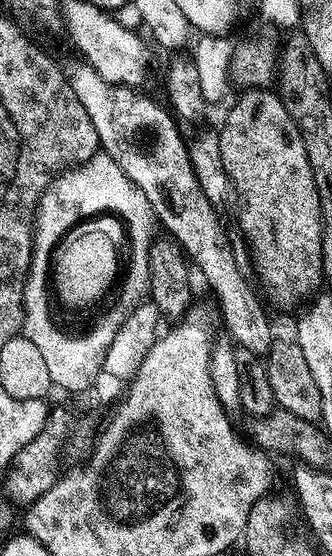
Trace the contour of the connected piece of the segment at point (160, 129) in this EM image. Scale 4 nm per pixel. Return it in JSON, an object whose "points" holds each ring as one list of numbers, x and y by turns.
{"points":[[86,62,81,63,81,68,76,73,71,73,70,83,78,102,86,106,86,114,90,114,90,122,94,122,94,130,98,130,100,148,107,152,110,158,114,158,114,162,118,162,126,178,130,178,130,182,134,182,134,186,138,186,138,190,146,194,155,219,160,224,164,223,164,228,168,231,165,233,174,238,176,243,184,249,187,259,193,265,196,263,204,271,209,286,217,292,220,298,224,324,232,328,232,336,240,343,239,347,253,354,267,353,274,339,274,333,268,329,268,316,264,313,255,290,248,285,247,278,240,273,241,261,234,258,229,235,224,234,224,228,220,225,219,218,216,217,217,209,200,189,196,172,192,169,189,147,184,146,184,136,180,133,181,125,175,115,163,103,162,105,155,104,148,97,136,94,137,91,131,87,106,83]]}

